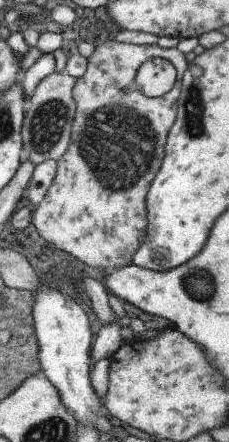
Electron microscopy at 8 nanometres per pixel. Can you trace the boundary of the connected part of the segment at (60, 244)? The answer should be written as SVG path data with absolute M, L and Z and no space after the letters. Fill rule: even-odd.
M110 38L100 39L95 41L87 72L77 78L73 91L77 103L73 138L68 151L58 161L52 187L48 189L42 203L32 208L32 221L40 236L88 267L98 268L107 274L114 269L132 265L134 253L142 247L142 241L148 235L148 189L160 171L166 139L176 121L182 79L189 66L185 54L176 47L162 48L157 44L139 45L121 43ZM154 58L166 58L174 63L178 78L170 93L156 95L155 98L136 89L136 75L140 67Z

